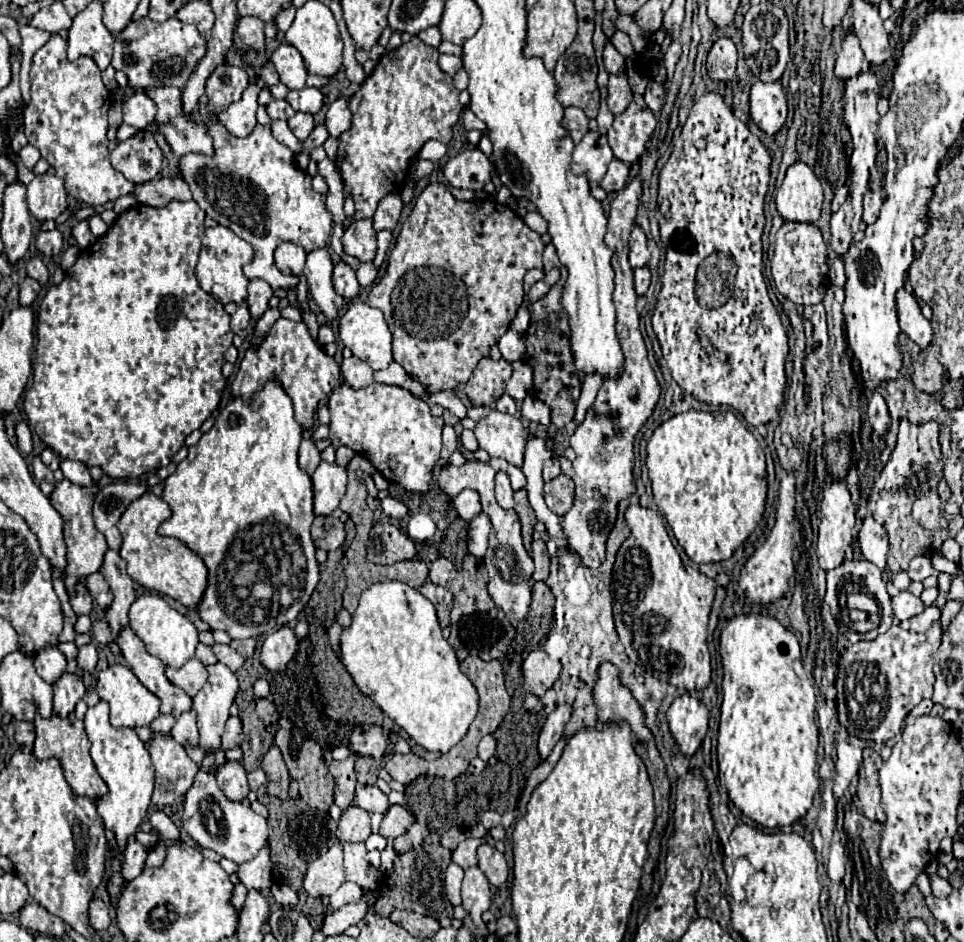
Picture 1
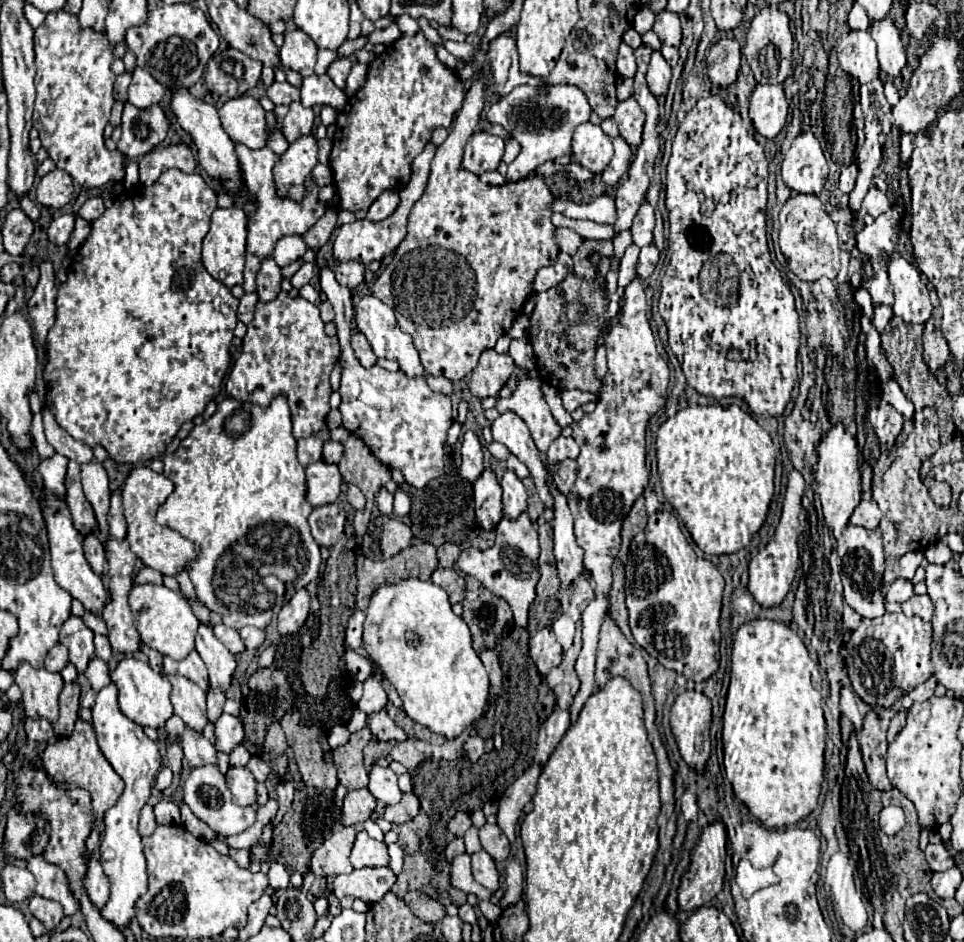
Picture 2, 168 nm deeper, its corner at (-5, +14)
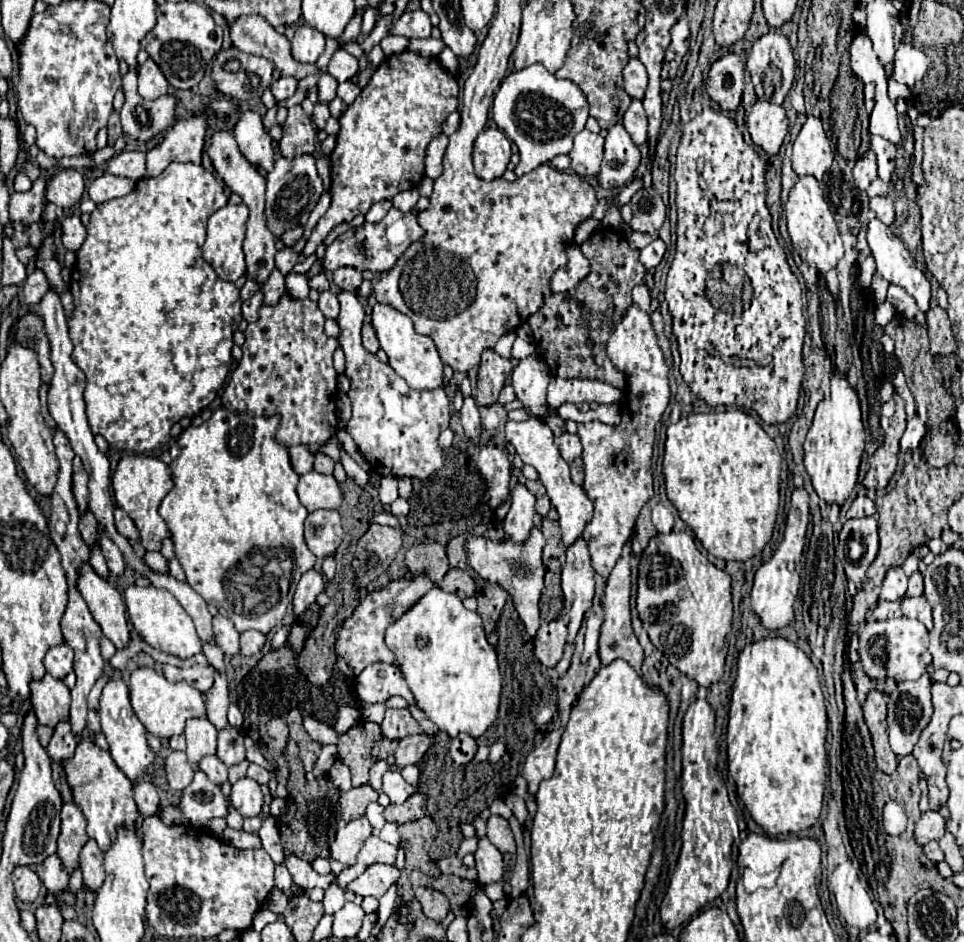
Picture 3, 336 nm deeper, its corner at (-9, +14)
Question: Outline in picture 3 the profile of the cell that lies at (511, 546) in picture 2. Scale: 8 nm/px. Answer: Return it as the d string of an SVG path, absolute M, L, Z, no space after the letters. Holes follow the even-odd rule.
M538 528L532 530L530 538L524 544L514 544L504 540L500 544L485 544L484 537L472 536L468 539L468 562L476 574L480 574L488 582L500 584L512 598L514 606L526 626L528 636L534 636L540 628L540 610L538 600L544 588L544 566L542 566L542 548L544 536Z

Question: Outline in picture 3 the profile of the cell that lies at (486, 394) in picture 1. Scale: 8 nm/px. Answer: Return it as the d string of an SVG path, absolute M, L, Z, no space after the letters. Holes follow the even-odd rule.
M484 350L480 370L478 370L478 390L476 404L490 406L498 400L502 386L506 384L508 374L512 372L510 360L498 356L494 350Z

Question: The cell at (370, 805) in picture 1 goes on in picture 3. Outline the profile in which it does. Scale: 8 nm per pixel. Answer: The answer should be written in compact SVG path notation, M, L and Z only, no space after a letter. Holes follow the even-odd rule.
M388 770L384 774L384 784L382 784L382 792L386 792L392 800L392 804L402 804L408 796L412 796L416 792L416 786L414 784L408 784L400 770Z

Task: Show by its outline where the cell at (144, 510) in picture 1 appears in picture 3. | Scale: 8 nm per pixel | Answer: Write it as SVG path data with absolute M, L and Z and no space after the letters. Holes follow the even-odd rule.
M144 454L122 456L112 474L112 488L114 488L116 504L134 520L136 528L140 530L140 542L146 550L160 550L160 540L170 536L166 522L158 514L158 506L162 498L172 490L172 486L174 482L172 482L170 468L154 456L144 456Z

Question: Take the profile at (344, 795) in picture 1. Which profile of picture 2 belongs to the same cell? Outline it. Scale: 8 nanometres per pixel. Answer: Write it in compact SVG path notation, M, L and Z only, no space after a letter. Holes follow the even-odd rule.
M366 726L356 734L350 734L348 742L338 746L332 756L338 768L338 780L348 790L358 790L368 786L368 774L364 770L363 749L373 737Z

